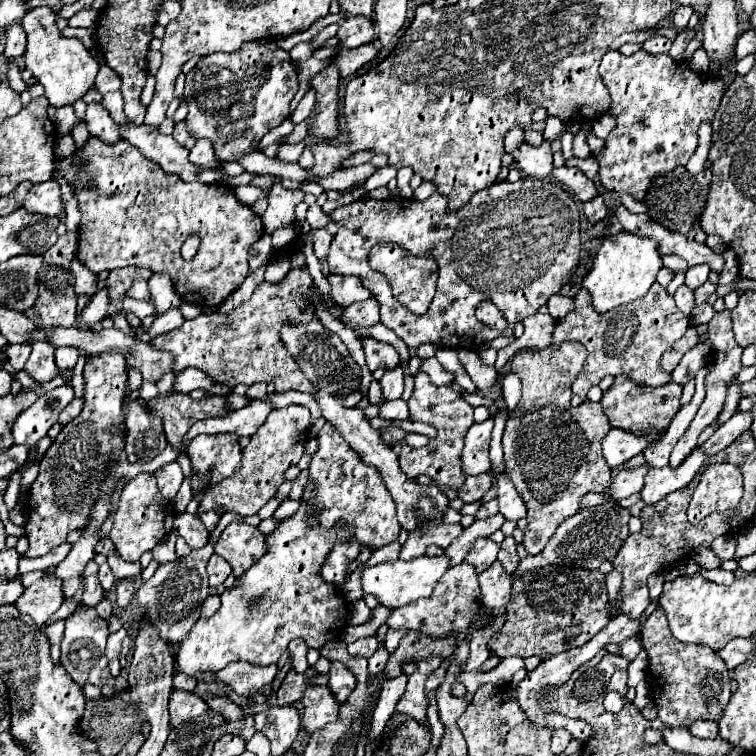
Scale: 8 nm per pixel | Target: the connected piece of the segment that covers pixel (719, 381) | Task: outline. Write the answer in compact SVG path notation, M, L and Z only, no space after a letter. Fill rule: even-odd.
M727 308L721 310L721 312L715 312L715 316L711 318L711 322L709 322L709 340L711 340L711 350L713 350L713 362L711 362L709 372L705 376L705 392L707 394L705 394L705 400L703 400L697 416L693 418L691 426L685 430L685 434L679 438L679 442L675 444L675 448L671 452L669 466L673 466L673 468L679 466L689 456L689 452L697 446L697 436L701 434L701 430L717 420L719 412L723 410L727 390L733 384L733 380L739 374L739 370L743 368L743 364L741 364L741 352L743 352L743 348L739 348L737 342L735 342L735 338L733 338L733 332L731 332L731 312Z

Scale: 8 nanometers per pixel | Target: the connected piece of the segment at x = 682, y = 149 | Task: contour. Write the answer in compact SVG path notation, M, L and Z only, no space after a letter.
M609 50L599 66L599 74L603 84L611 94L611 114L617 116L617 126L605 138L605 148L597 154L599 160L599 182L613 192L627 192L637 200L643 200L651 180L663 172L677 168L679 164L687 164L697 148L697 128L703 120L713 120L713 114L719 106L719 100L725 92L725 84L715 76L695 74L685 62L673 60L669 54L649 54L635 52L631 56L623 56L619 50Z

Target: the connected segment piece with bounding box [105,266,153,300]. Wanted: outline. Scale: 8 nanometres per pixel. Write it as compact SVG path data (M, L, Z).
M135 266L110 271L107 280L105 280L105 290L109 292L109 300L121 300L121 298L125 298L127 290L131 288L133 282L137 282L137 280L149 280L151 274L153 274L151 270L147 270L147 268L135 268Z

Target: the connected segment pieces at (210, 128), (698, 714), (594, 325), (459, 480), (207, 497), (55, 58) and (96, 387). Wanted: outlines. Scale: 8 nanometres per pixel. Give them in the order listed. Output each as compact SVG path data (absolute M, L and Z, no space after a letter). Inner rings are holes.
M249 42L237 52L217 52L203 56L195 68L189 70L185 80L185 102L189 114L185 118L187 130L193 138L207 138L213 142L215 156L223 162L237 162L243 154L253 152L257 142L275 126L279 126L289 114L289 102L297 94L297 70L287 52L277 48L275 42Z
M655 608L643 630L641 640L649 656L649 684L653 690L653 704L657 708L657 718L665 728L689 726L693 720L719 720L723 708L727 706L731 692L731 672L725 668L721 656L715 650L705 648L703 644L685 644L673 638L667 626L667 616L663 608Z
M653 284L645 298L633 300L625 306L617 306L605 314L599 314L591 306L591 296L587 290L579 290L575 296L575 308L555 322L555 332L551 346L559 348L561 342L577 340L587 348L587 360L583 372L573 382L571 404L579 406L591 386L597 386L605 376L629 376L635 384L643 386L665 386L669 374L659 368L659 358L669 350L689 328L689 316L685 316L673 296L665 292L661 284Z
M417 372L415 376L415 388L413 396L409 398L409 420L419 420L425 424L431 424L437 430L437 436L429 440L423 448L411 448L403 446L401 456L401 470L409 478L417 478L421 474L431 476L437 480L439 486L447 486L451 490L459 490L465 482L465 474L461 470L461 450L463 450L463 438L467 430L473 426L473 406L469 406L461 396L453 396L451 388L435 386L427 374Z
M287 406L281 410L271 410L265 424L251 436L249 444L243 448L243 466L237 474L225 478L221 484L213 486L199 498L199 514L225 506L229 512L243 516L253 516L265 506L283 482L283 474L289 466L295 466L303 456L303 446L309 438L311 414L305 406Z
M47 6L33 8L23 18L21 26L27 32L27 50L25 50L25 66L33 72L33 78L43 84L45 96L53 106L65 106L79 100L93 84L97 76L97 60L89 54L77 38L63 38L59 28L55 26L55 12Z
M101 354L101 356L89 356L87 368L83 372L85 378L85 404L81 414L65 424L59 432L59 436L51 442L47 448L41 466L39 466L39 476L29 488L27 496L27 540L29 540L29 550L27 556L45 556L59 544L63 544L69 536L71 530L85 528L89 520L89 512L93 510L95 500L101 496L101 486L109 476L109 470L117 458L117 454L123 448L123 414L121 414L121 404L125 398L125 382L127 382L127 364L121 354Z

